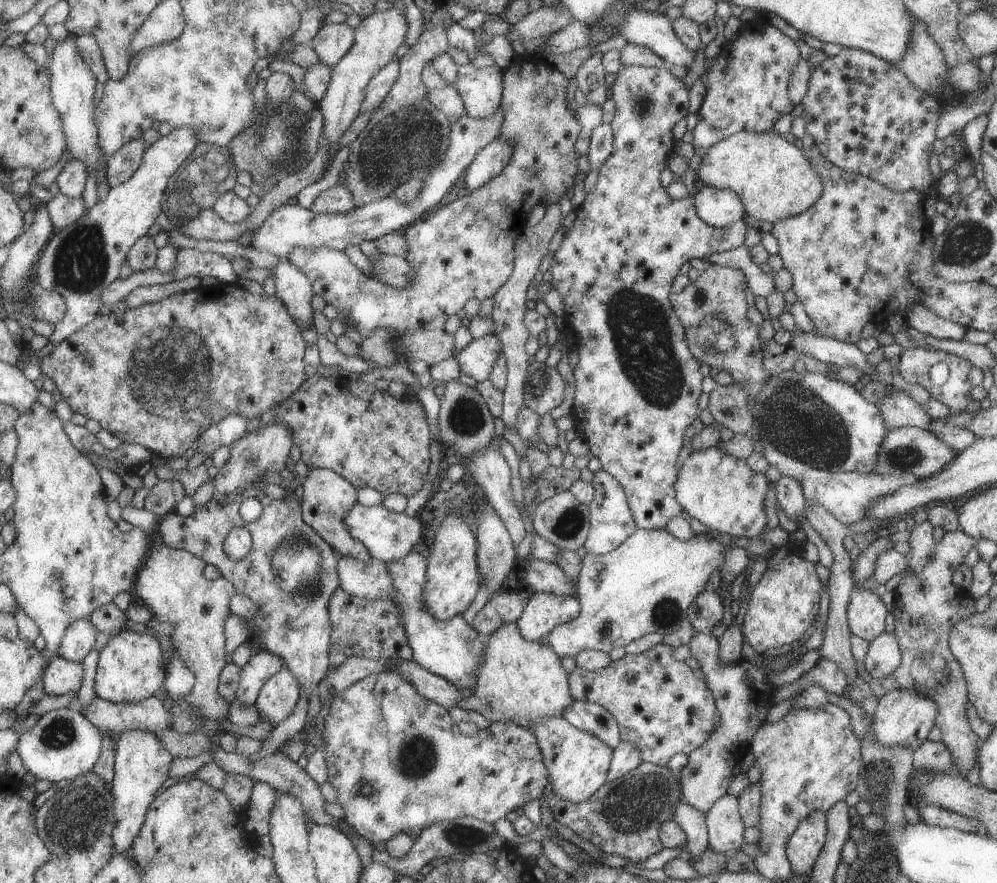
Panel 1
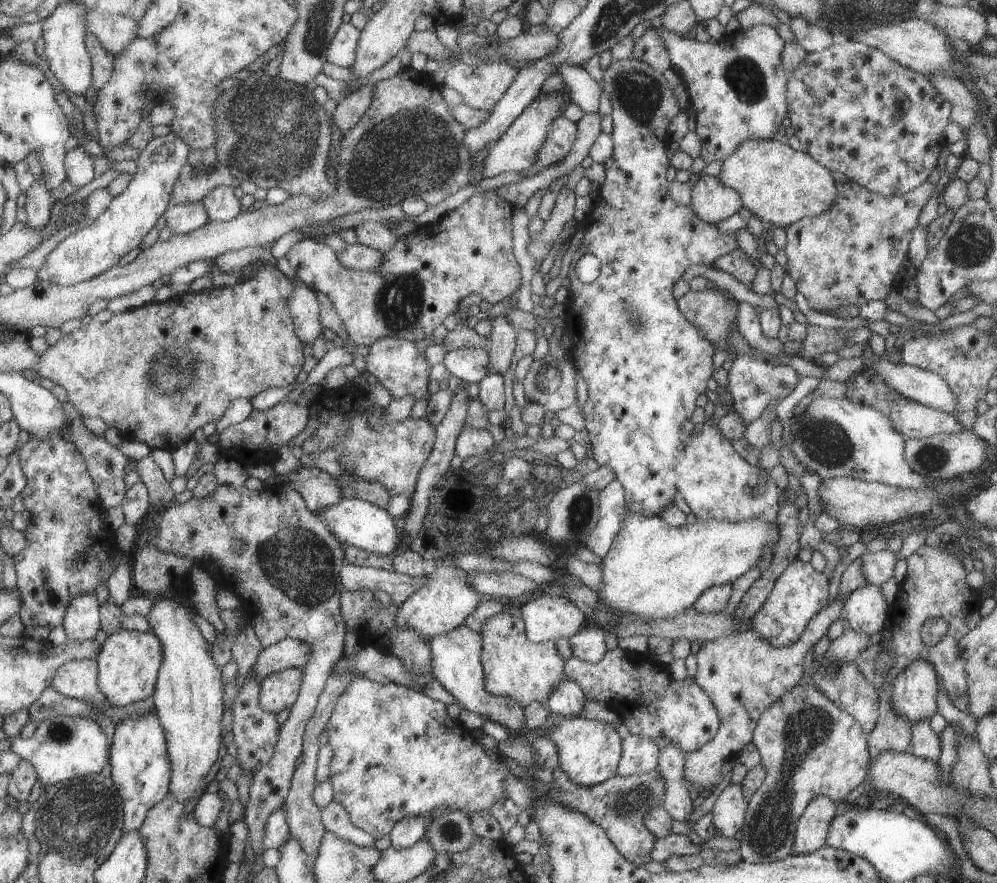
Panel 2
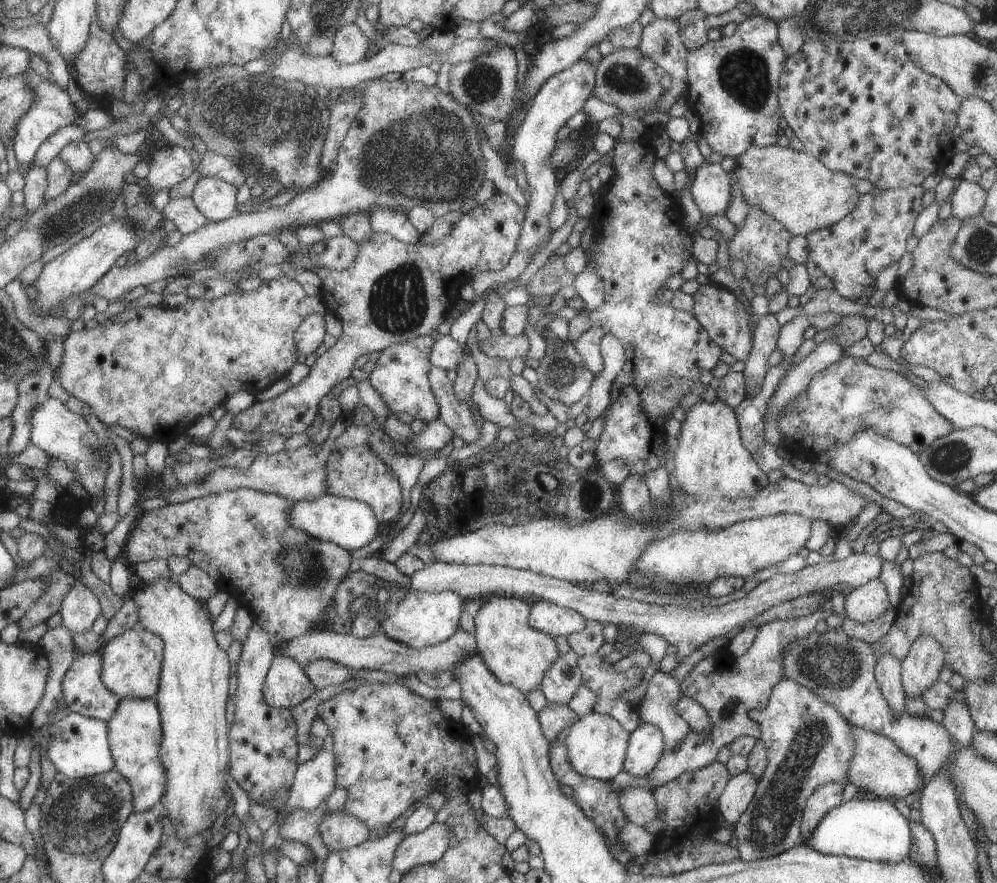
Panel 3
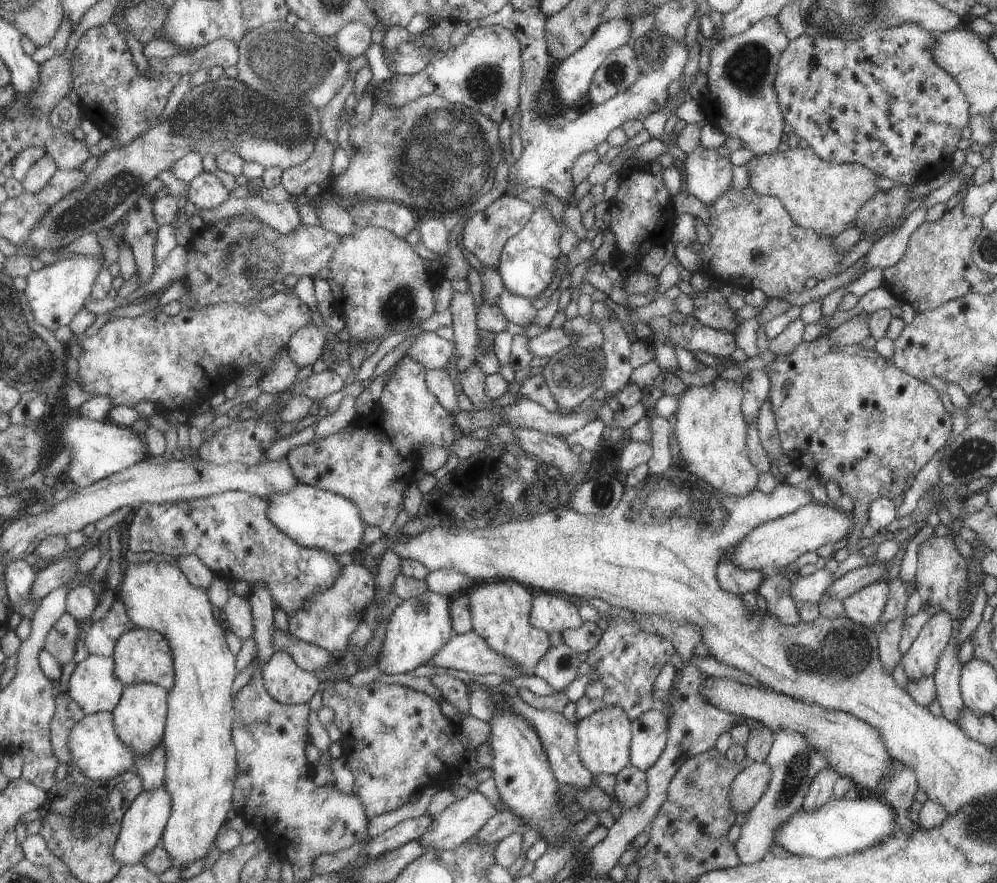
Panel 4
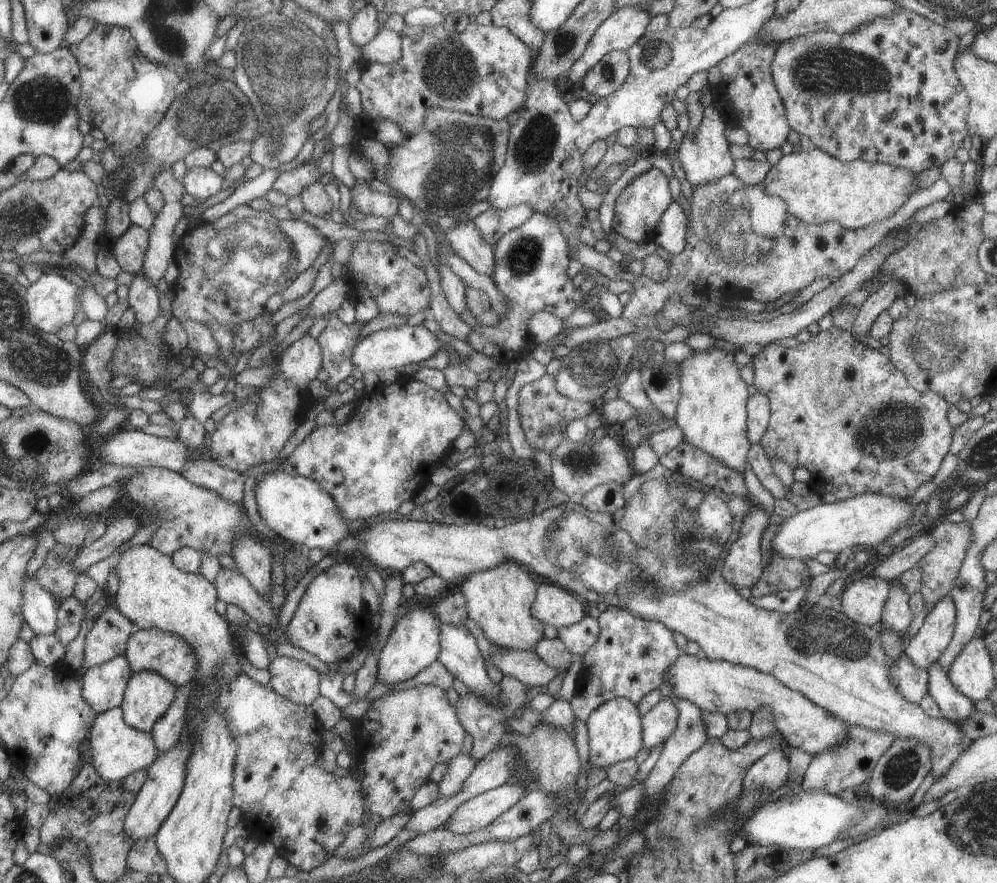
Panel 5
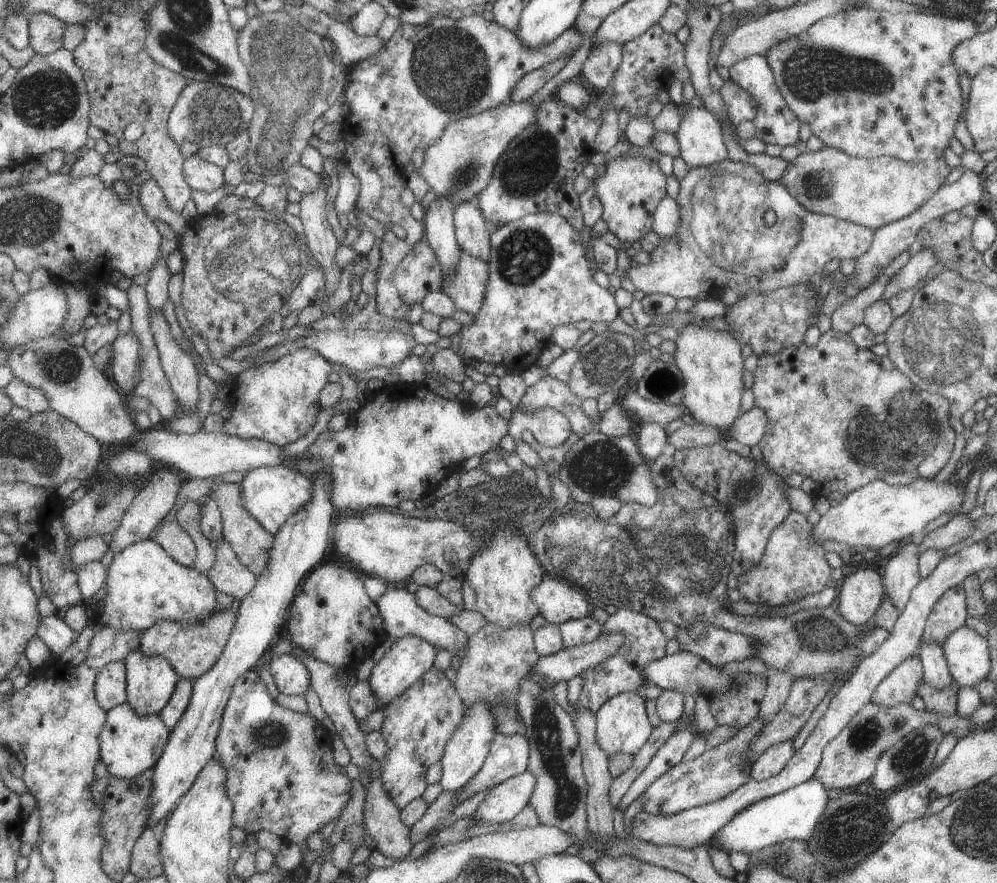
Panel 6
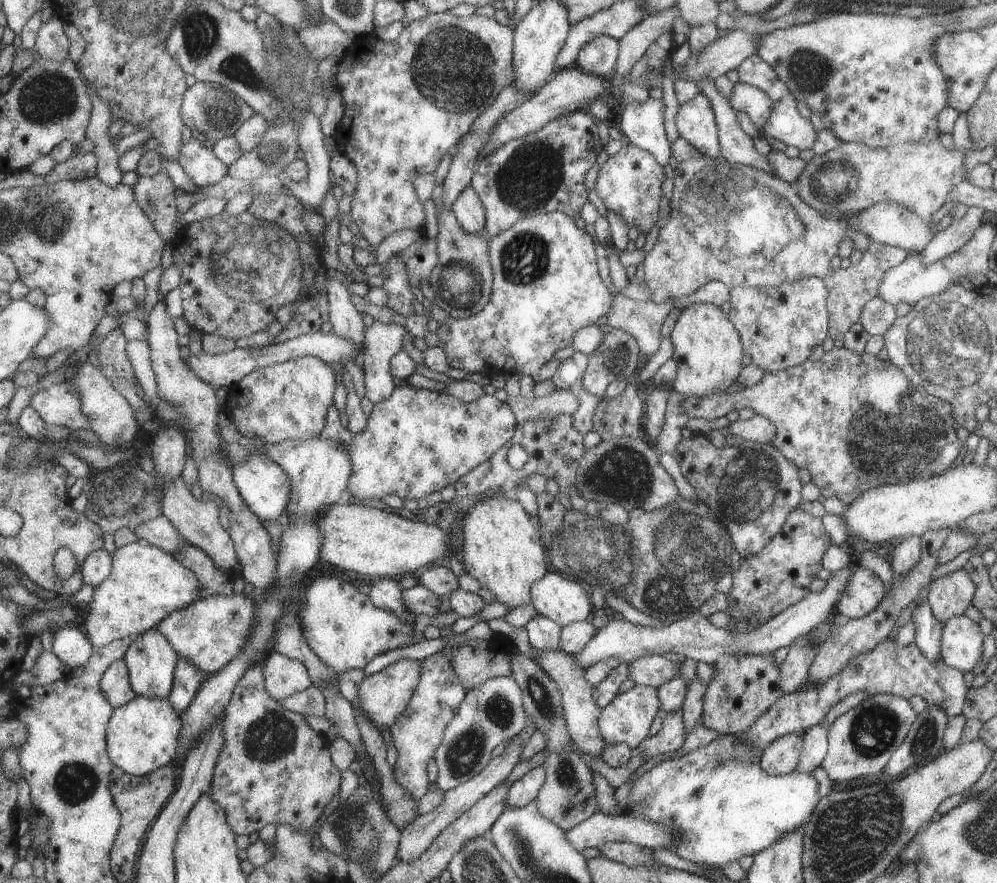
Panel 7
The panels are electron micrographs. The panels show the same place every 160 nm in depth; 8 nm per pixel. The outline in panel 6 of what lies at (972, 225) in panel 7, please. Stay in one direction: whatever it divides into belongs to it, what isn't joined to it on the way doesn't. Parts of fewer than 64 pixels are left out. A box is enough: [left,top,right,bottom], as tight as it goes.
[879,246,938,302]

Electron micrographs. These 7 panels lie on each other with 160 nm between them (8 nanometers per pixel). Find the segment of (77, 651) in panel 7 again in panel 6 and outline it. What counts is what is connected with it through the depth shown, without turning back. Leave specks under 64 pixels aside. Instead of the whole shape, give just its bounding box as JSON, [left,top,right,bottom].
[38,614,79,659]

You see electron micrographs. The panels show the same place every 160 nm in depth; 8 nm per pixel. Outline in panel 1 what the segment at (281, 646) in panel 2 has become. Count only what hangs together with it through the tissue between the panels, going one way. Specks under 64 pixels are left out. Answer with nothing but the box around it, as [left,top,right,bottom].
[229,650,285,704]

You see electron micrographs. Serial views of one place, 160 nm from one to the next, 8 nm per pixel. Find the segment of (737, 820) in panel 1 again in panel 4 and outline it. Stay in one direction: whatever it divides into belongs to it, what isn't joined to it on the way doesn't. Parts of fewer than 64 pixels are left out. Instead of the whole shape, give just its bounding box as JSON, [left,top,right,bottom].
[728,760,770,812]

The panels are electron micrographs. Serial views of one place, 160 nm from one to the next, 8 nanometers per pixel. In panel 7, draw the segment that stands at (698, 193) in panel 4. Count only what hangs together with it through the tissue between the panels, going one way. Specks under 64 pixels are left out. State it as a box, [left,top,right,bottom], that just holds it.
[674,91,719,157]

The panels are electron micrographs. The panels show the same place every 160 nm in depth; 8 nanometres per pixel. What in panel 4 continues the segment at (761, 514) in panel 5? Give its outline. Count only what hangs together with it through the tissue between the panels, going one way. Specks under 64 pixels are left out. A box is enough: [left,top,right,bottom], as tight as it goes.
[718,559,762,595]

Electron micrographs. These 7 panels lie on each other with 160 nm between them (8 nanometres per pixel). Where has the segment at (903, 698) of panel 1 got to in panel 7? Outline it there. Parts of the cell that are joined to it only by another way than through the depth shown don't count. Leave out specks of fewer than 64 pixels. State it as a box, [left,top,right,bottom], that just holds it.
[926,569,973,624]

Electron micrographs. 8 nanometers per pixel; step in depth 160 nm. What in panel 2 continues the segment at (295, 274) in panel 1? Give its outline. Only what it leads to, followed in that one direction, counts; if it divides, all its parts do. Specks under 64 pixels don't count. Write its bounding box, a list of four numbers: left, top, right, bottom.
[288,280,321,346]

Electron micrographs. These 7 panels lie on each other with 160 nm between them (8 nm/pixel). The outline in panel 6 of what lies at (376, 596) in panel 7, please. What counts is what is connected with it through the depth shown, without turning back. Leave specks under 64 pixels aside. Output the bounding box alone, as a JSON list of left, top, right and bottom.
[375,587,468,658]

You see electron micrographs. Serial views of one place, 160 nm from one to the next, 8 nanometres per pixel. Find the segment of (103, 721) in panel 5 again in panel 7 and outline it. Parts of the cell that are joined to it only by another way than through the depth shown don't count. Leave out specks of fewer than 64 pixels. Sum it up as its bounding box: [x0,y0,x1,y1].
[107,695,181,777]

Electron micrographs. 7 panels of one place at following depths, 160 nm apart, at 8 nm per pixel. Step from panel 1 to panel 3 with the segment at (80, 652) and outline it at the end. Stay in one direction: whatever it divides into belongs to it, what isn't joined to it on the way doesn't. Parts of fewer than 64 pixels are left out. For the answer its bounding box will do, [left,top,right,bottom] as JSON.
[63,581,101,634]

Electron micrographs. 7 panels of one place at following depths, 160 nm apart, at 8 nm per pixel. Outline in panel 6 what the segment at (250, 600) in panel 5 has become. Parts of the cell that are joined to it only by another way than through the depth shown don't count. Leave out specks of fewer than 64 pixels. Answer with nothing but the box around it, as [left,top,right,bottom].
[206,536,256,600]

